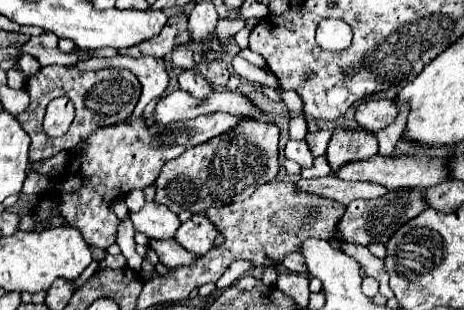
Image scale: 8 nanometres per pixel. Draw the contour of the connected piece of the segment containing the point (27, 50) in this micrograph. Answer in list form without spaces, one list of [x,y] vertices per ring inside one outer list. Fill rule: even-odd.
[[[42,34],[42,36],[32,36],[20,50],[22,54],[30,54],[34,56],[40,66],[48,66],[48,64],[62,64],[62,66],[76,66],[84,60],[91,58],[87,54],[62,54],[58,50],[59,38],[55,34]]]

